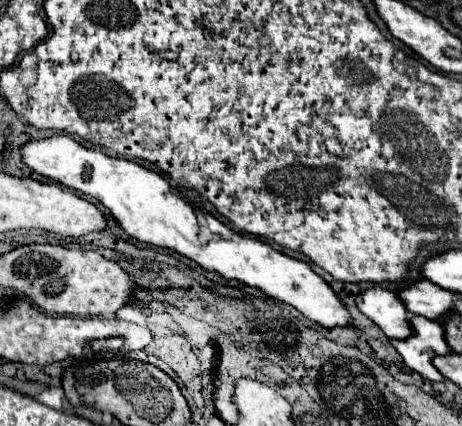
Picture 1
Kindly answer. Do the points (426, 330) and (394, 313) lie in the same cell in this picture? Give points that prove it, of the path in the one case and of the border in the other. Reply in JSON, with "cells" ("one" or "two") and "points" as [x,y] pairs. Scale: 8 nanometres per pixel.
{"cells":"two","points":[[390,340],[407,339],[407,337],[410,337],[414,333],[414,329],[411,329],[410,314]]}

